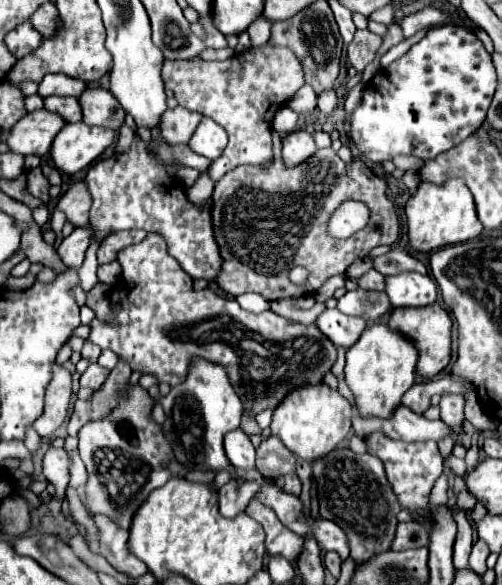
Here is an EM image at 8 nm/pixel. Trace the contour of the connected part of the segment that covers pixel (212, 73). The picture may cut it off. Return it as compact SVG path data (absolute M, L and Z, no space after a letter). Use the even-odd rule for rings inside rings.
M269 44L247 50L235 60L227 58L223 62L207 62L197 56L191 60L165 60L161 77L165 88L173 90L177 102L183 108L199 112L201 116L207 116L225 128L229 144L223 150L223 156L219 156L209 168L209 174L215 182L241 164L271 164L273 114L305 84L303 66L297 56L289 48L273 48Z

